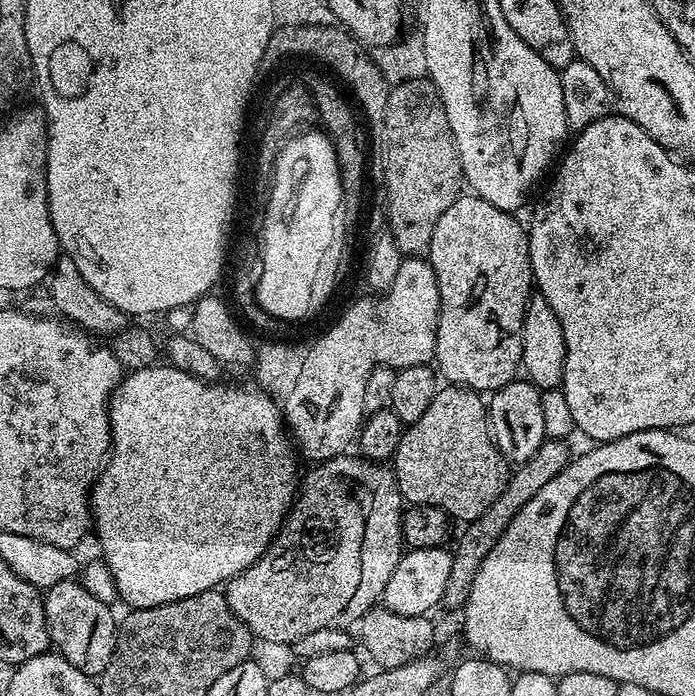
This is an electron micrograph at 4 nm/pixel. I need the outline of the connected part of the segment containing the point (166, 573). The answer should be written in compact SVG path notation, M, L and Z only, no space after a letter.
M155 366L148 369L138 369L129 371L127 375L120 381L120 385L116 387L112 393L112 400L108 403L108 417L110 418L110 426L112 427L112 455L108 457L108 463L104 465L104 470L96 483L92 486L92 494L90 497L90 507L92 510L92 522L94 525L94 536L100 539L100 552L105 566L110 570L113 580L117 586L117 594L121 601L128 603L127 606L132 610L147 610L157 608L163 604L169 604L175 600L185 600L191 596L197 596L203 592L211 592L219 589L221 586L227 585L229 580L242 574L254 566L260 558L264 556L268 548L272 545L276 535L279 534L281 526L292 510L293 503L298 495L298 479L296 480L296 460L298 461L298 453L294 447L293 441L290 439L289 433L286 431L286 425L283 416L276 413L276 408L272 408L272 404L268 404L268 400L264 400L264 396L260 396L260 392L232 392L232 388L220 388L212 382L205 382L194 378L190 374L186 374L182 370L171 366Z

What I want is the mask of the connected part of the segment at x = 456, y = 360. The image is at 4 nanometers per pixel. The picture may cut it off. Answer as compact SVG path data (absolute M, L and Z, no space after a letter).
M461 194L434 226L434 238L430 238L426 253L426 259L438 278L440 291L434 364L439 375L448 379L445 381L449 385L491 394L517 379L521 371L522 322L529 297L534 292L534 281L528 253L528 234L525 225L520 225L516 218L511 212L502 212L490 206L481 196Z

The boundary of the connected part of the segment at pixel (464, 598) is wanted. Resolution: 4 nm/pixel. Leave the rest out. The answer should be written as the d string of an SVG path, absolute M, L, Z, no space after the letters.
M545 439L543 446L535 452L531 459L515 469L499 498L489 506L483 515L465 527L467 529L463 532L452 552L450 577L449 581L446 582L446 590L443 591L441 600L443 607L446 606L450 610L459 611L468 603L474 578L490 550L497 544L498 538L510 526L510 522L514 520L519 510L522 510L523 506L526 506L527 502L530 502L531 498L546 486L546 483L552 481L570 463L570 455L568 456L566 445L568 444L564 440Z

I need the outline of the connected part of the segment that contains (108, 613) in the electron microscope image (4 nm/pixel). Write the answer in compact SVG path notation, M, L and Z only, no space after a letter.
M76 580L56 583L44 594L44 613L51 645L75 669L82 670L93 678L103 674L115 656L118 619L116 620L112 611L111 605L93 598Z

